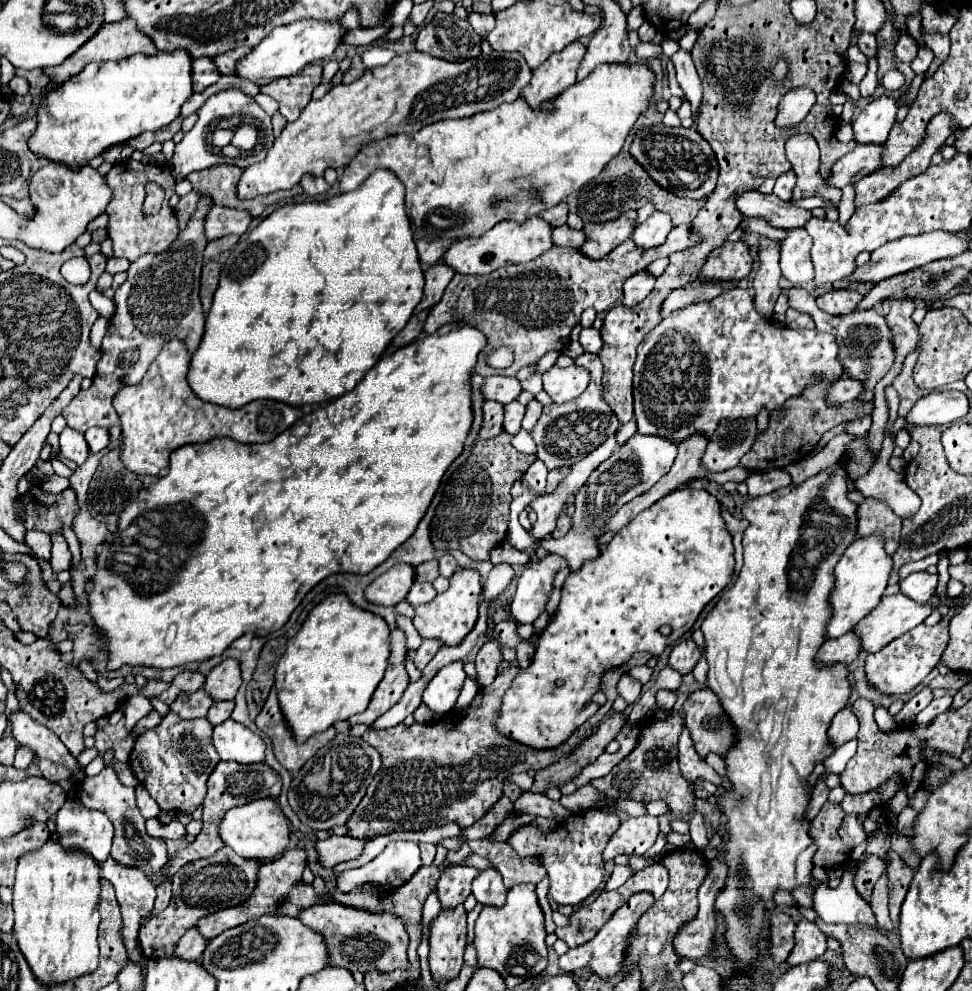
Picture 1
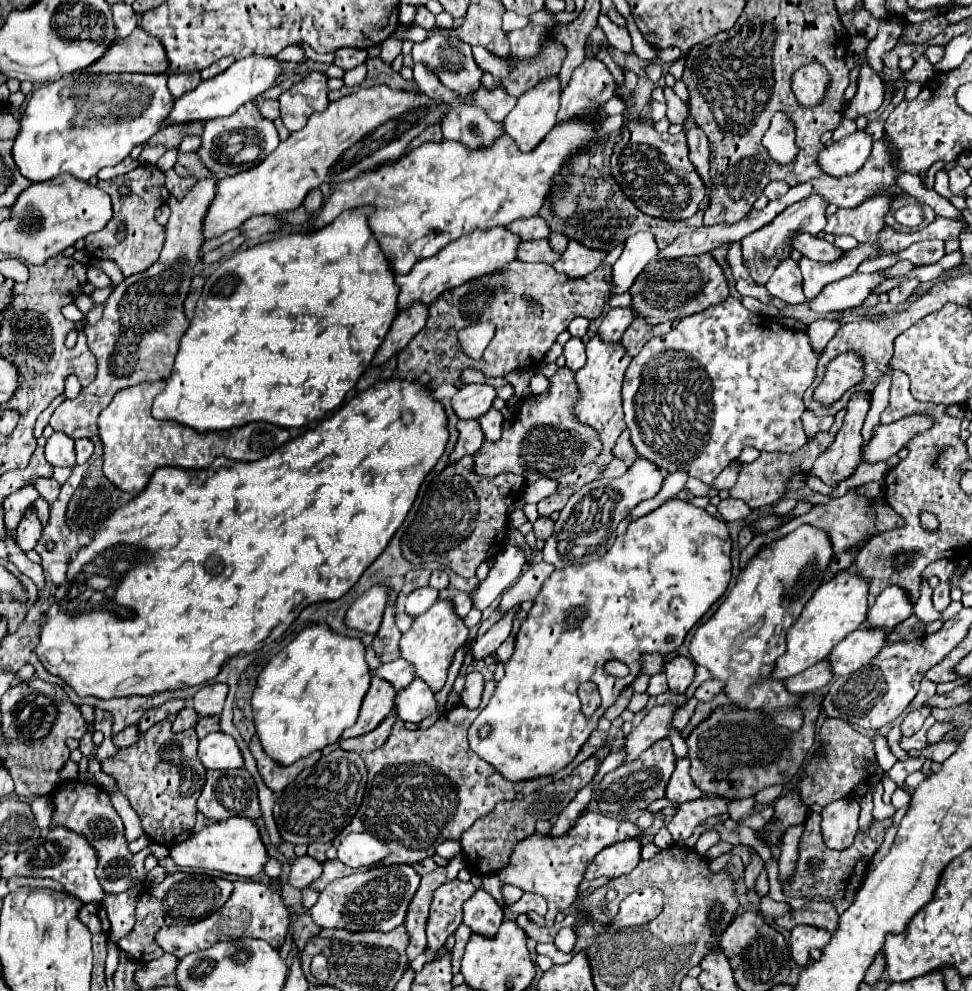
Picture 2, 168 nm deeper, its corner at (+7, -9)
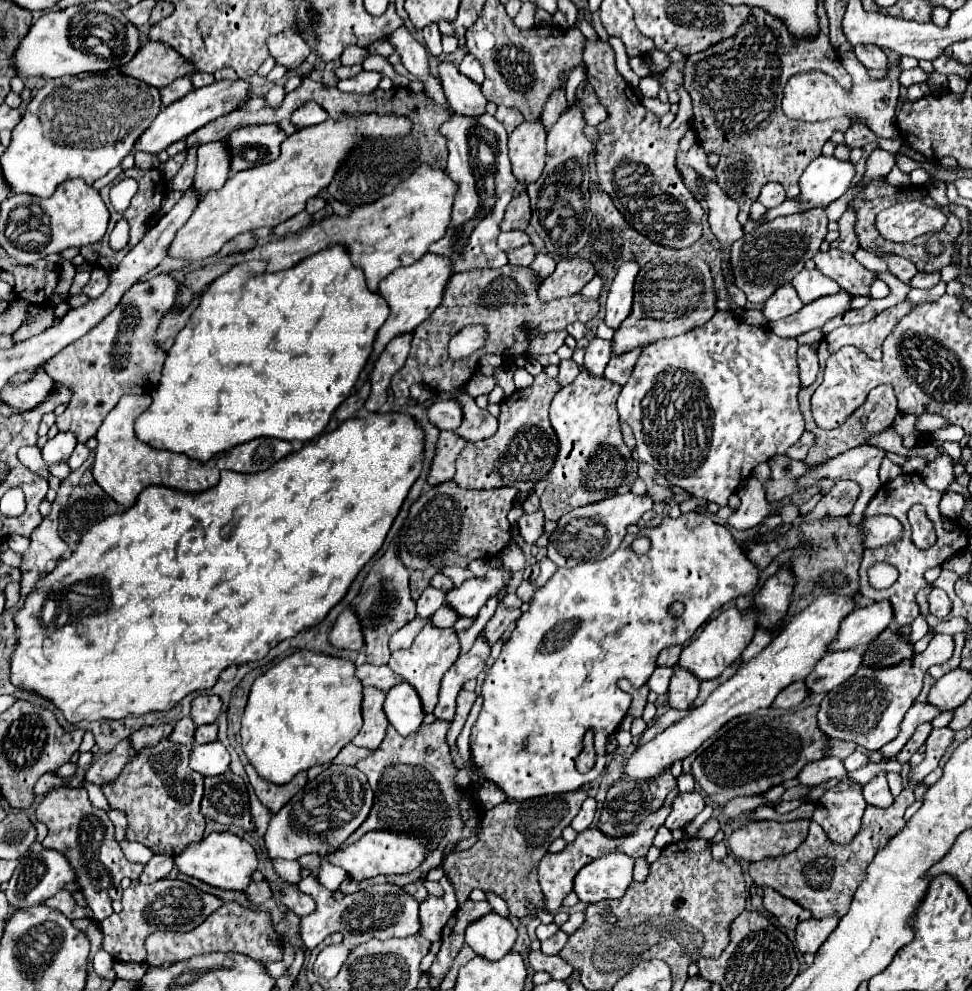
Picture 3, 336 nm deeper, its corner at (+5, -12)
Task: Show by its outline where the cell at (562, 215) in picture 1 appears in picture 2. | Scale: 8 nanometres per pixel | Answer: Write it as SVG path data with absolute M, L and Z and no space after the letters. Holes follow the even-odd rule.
M538 216L534 218L526 218L526 220L516 220L512 224L506 226L506 230L518 234L522 240L538 240L538 238L548 238L550 228L546 226L546 222Z

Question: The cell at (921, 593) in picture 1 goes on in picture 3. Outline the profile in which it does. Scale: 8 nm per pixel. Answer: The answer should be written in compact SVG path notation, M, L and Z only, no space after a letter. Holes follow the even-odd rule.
M878 601L868 607L854 609L840 625L836 641L830 645L830 651L842 649L862 649L874 641L894 619L890 601Z

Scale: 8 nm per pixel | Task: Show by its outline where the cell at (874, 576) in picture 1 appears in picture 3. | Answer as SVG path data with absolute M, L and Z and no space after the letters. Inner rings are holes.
M820 595L802 613L792 617L790 623L786 623L782 627L782 631L772 639L772 643L766 649L762 649L754 659L750 659L748 665L738 669L734 677L730 677L726 683L722 683L706 699L706 703L702 707L692 709L692 713L688 717L670 725L666 731L658 733L650 743L636 749L630 755L624 773L636 781L652 779L652 777L660 775L666 767L670 767L674 761L684 759L692 751L696 751L706 741L706 737L714 735L732 717L750 715L760 707L770 707L774 697L784 687L788 687L794 681L806 679L806 675L810 675L810 671L816 667L816 663L828 653L830 639L834 639L834 635L838 635L838 623L842 623L842 619L846 615L850 615L850 611L854 611L854 609L856 609L856 597L850 599L850 597L842 597L842 595Z

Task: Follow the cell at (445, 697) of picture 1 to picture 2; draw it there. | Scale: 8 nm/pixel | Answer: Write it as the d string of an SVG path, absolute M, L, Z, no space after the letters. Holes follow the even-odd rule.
M414 678L406 688L396 692L394 696L394 712L396 718L402 722L418 724L434 710L436 710L434 692L420 678Z

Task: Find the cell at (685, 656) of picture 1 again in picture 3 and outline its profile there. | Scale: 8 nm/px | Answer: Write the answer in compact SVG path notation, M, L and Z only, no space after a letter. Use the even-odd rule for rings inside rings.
M676 665L674 675L670 677L670 689L668 689L670 707L688 709L698 695L698 687L700 687L700 681Z

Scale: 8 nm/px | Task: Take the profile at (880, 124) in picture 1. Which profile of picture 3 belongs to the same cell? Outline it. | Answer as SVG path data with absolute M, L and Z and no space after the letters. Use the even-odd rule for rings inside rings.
M818 155L800 177L800 199L804 201L802 211L828 207L850 189L854 175L856 165L850 159L842 161L834 155Z

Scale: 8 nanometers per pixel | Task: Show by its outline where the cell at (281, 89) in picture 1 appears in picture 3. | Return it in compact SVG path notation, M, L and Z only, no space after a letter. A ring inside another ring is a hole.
M306 101L302 107L292 111L292 115L290 115L290 121L296 125L296 129L312 127L326 119L328 119L328 113L316 101Z

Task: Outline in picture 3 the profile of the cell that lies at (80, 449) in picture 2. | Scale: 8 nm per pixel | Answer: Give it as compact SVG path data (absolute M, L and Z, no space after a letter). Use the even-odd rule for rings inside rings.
M78 443L74 453L72 453L72 457L70 457L70 461L68 461L70 469L78 469L88 459L88 455L90 455L90 449L84 443Z

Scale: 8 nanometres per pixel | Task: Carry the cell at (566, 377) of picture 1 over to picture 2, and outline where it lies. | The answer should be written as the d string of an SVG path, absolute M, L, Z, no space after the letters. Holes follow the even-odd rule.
M534 374L530 378L530 390L532 390L532 394L540 394L540 392L548 390L548 378L542 374Z

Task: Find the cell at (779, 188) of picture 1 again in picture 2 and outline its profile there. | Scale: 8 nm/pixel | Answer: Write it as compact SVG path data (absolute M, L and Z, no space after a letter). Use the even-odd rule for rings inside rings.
M774 180L774 182L770 182L768 184L768 188L764 188L764 194L770 198L770 200L774 200L774 198L780 198L780 196L784 196L786 192L788 192L788 184L786 182L780 182L780 180Z

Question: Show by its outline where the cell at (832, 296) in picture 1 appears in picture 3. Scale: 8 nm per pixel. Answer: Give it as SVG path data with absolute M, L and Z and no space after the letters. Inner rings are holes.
M800 345L798 347L798 367L800 367L800 381L802 387L814 383L818 373L818 351L812 345Z

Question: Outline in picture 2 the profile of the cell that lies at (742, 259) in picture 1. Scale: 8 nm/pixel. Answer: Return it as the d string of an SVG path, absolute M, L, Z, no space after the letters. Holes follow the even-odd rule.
M712 254L684 256L674 260L654 258L640 272L640 276L630 288L630 294L630 308L634 310L634 314L642 318L648 326L658 326L668 320L682 320L686 316L692 316L714 304L724 302L728 298L728 282Z

